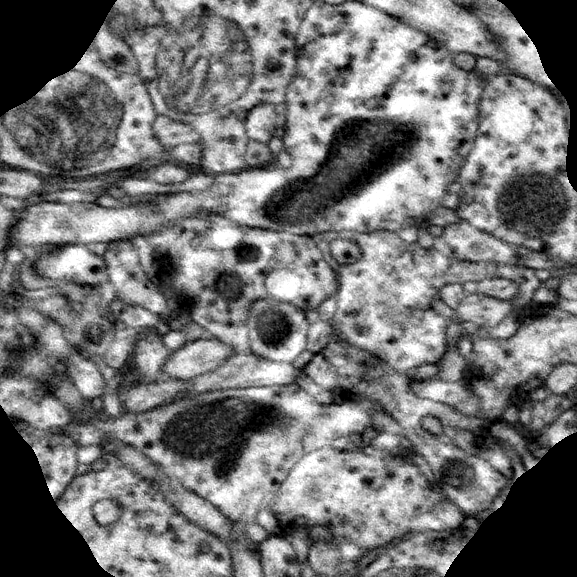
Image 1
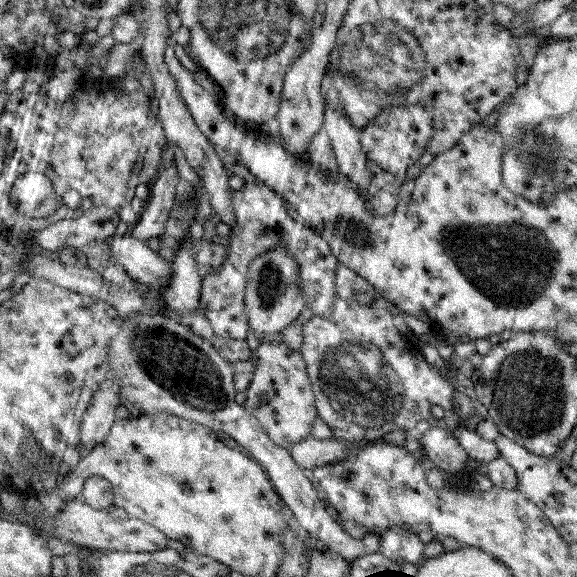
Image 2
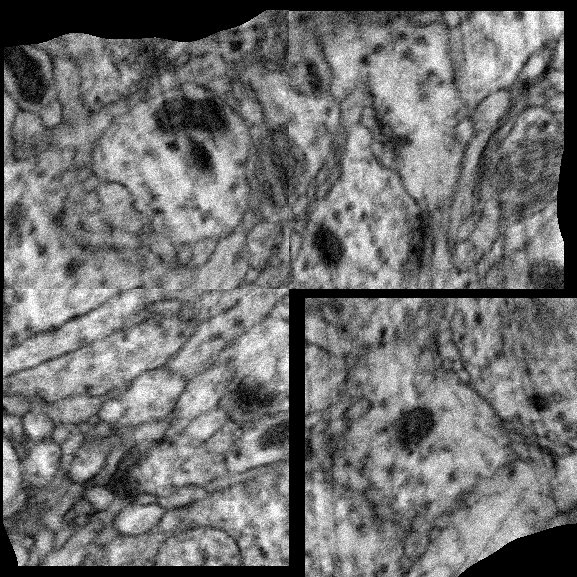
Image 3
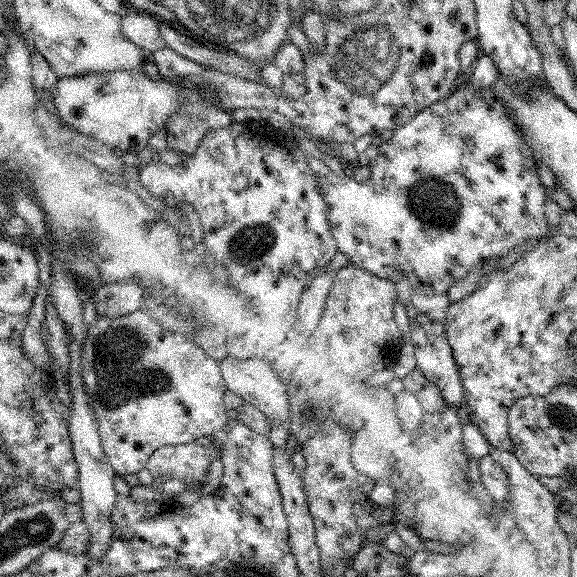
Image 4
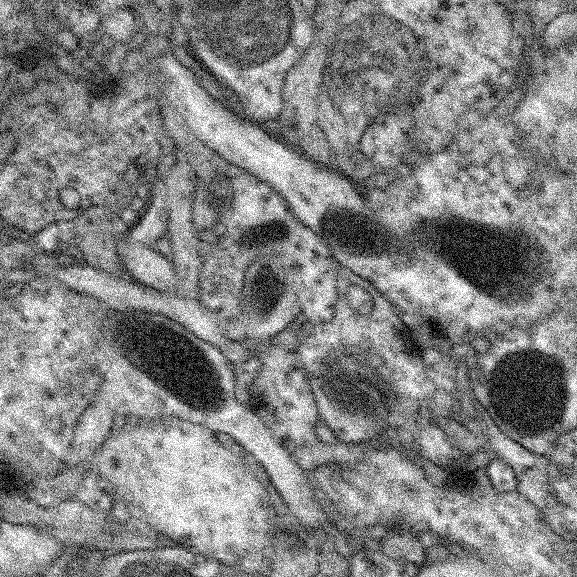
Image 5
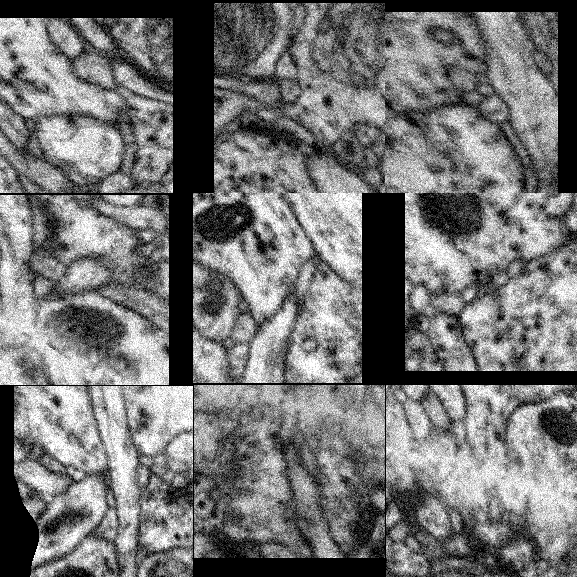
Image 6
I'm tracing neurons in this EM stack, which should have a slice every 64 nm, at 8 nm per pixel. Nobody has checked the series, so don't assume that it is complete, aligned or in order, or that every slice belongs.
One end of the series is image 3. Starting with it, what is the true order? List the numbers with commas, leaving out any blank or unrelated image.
3, 4, 6, 1, 5, 2

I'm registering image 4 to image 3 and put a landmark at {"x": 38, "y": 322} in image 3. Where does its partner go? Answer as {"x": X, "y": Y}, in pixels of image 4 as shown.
{"x": 278, "y": 537}

